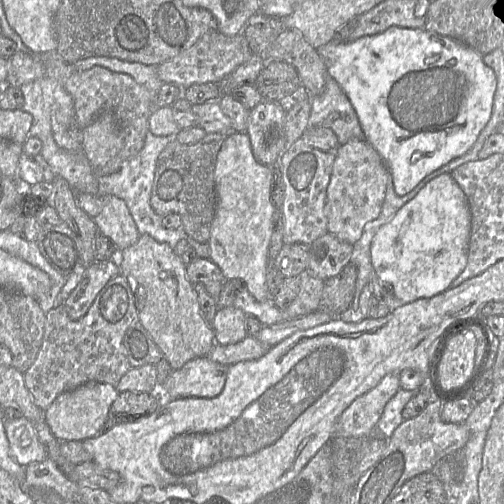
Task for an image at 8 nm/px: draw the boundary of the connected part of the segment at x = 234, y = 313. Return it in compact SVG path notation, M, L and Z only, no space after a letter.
M234 306L218 308L212 322L215 342L220 345L235 344L247 335L247 315Z

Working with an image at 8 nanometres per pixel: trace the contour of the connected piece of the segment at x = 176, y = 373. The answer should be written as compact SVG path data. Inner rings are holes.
M208 357L194 358L171 372L162 387L158 387L158 396L161 399L214 398L222 392L227 372L227 365Z

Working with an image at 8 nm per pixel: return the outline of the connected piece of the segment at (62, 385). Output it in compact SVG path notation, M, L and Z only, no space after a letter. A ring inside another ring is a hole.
M122 274L108 281L80 320L71 320L64 305L50 310L46 314L41 348L33 364L24 373L25 384L34 403L45 411L60 394L89 382L107 383L116 387L122 376L131 368L123 346L123 337L133 323L139 322L138 317L133 283Z

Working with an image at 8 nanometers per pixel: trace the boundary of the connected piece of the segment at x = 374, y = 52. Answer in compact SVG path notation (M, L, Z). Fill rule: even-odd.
M392 26L382 33L364 36L353 41L337 42L333 40L317 48L317 51L326 65L328 76L338 82L351 101L358 115L365 140L376 149L384 160L393 176L395 191L400 196L408 194L427 175L470 150L491 118L497 90L497 75L485 63L485 55L454 38L437 34L424 27L407 28Z

